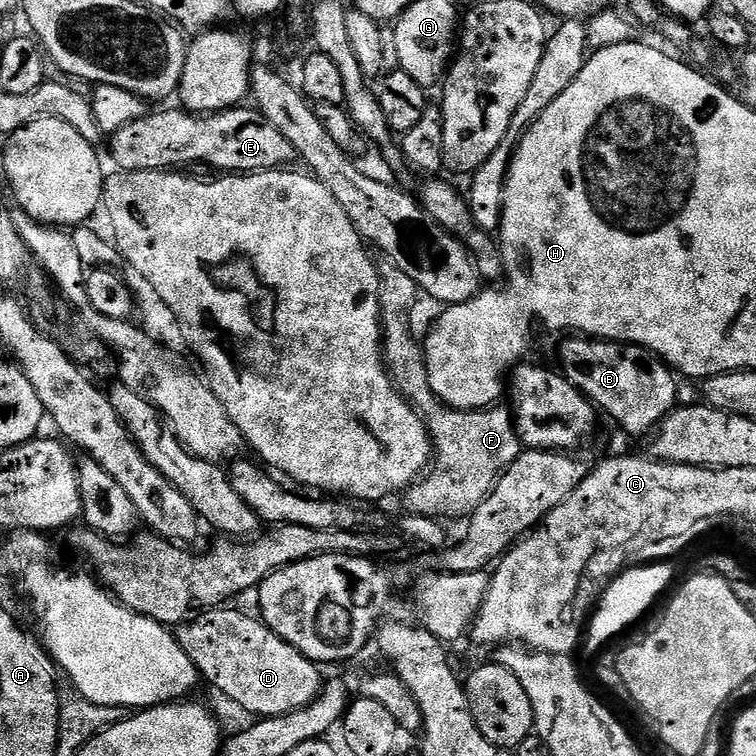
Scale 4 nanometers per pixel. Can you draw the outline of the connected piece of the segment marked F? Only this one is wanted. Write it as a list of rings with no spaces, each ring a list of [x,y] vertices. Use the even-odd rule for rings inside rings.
[[[388,266],[383,269],[380,285],[380,307],[385,317],[392,316],[396,332],[385,331],[382,336],[382,355],[388,375],[396,389],[408,399],[428,427],[432,439],[434,463],[423,478],[407,489],[408,504],[418,516],[445,518],[444,516],[471,517],[477,506],[492,492],[500,476],[520,456],[522,445],[516,432],[513,413],[501,406],[487,410],[463,412],[449,408],[436,397],[430,386],[421,345],[407,336],[408,315],[416,304],[418,289],[414,281]],[[432,472],[432,473],[431,473]],[[429,475],[429,476],[428,476]],[[428,476],[428,477],[427,477]]]

